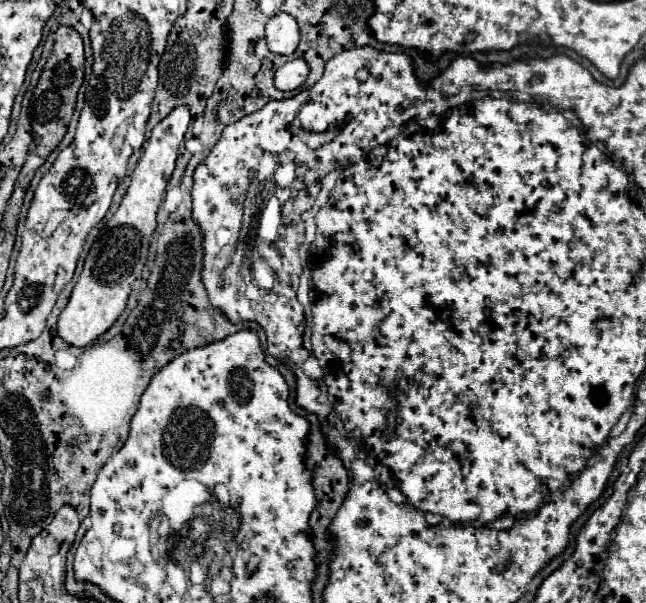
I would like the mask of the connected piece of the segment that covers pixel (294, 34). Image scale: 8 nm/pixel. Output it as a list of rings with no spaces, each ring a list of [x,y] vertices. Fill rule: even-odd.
[[[286,12],[272,16],[266,22],[266,42],[274,54],[294,54],[300,42],[300,30],[296,20]]]

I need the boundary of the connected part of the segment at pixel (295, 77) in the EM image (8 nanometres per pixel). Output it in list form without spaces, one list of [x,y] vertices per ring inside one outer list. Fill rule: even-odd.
[[[294,58],[276,70],[274,86],[282,92],[290,92],[290,90],[300,88],[304,84],[306,76],[308,76],[308,64],[300,58]]]

